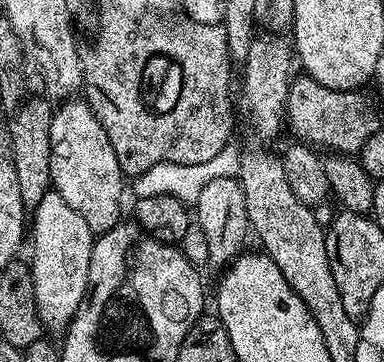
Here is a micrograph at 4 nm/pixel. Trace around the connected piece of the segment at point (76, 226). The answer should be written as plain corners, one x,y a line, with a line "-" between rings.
48,191
45,199
37,203
33,216
29,221
31,257
29,264
33,275
33,295
37,303
37,315
41,319
44,330
48,334
66,334
75,318
75,313
87,295
89,283
89,259
91,248
95,245
95,237
85,224
85,219
61,199
61,195

